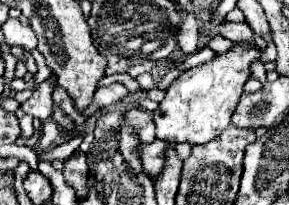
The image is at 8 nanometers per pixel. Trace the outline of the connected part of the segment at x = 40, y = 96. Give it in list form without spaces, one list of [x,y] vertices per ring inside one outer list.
[[[48,78],[44,80],[36,92],[20,106],[26,114],[32,114],[34,118],[40,118],[40,120],[46,120],[50,114],[52,114],[52,90],[56,86],[56,80],[54,78]]]

